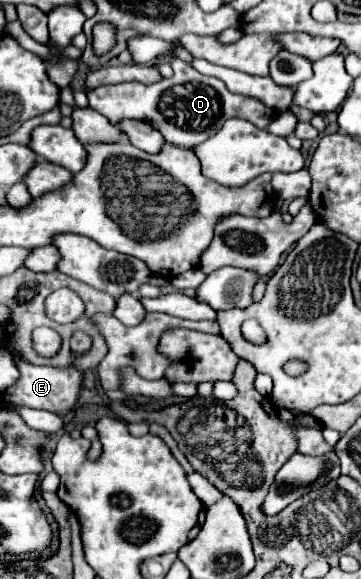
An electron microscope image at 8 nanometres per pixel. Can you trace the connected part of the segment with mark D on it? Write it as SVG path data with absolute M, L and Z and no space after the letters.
M179 58L169 60L173 68L171 78L161 78L155 84L141 84L141 82L125 82L125 84L113 84L113 86L101 86L87 92L89 106L103 116L109 118L109 122L117 124L123 118L135 118L153 124L169 144L181 146L181 148L195 148L197 144L205 142L209 136L217 134L219 128L229 118L243 118L255 124L257 128L267 128L271 120L277 116L273 108L267 108L255 98L233 94L227 90L227 86L211 76L203 76L195 72L187 62Z

